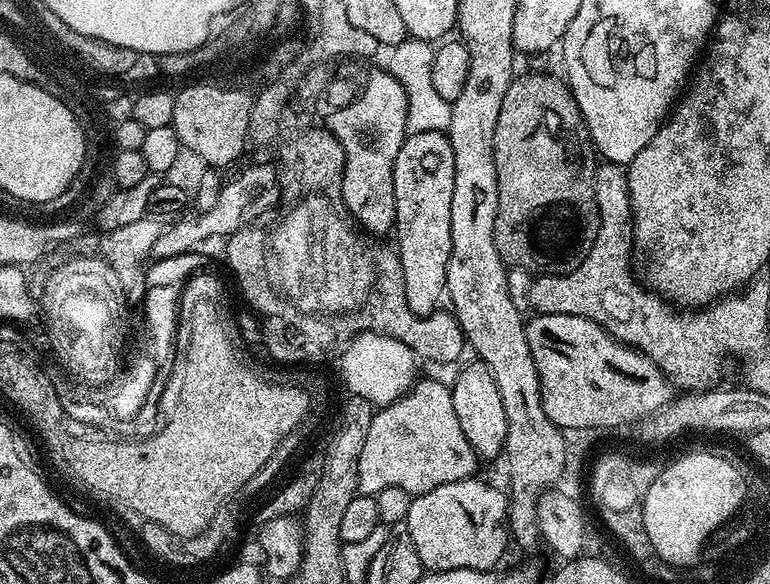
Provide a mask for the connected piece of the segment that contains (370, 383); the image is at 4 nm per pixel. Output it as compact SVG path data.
M360 332L353 336L343 345L344 353L340 356L340 376L344 379L344 384L349 388L353 397L365 399L367 403L375 406L392 404L395 400L400 400L411 390L413 384L418 379L416 364L418 357L406 342L398 342L398 338L390 338L381 332Z

